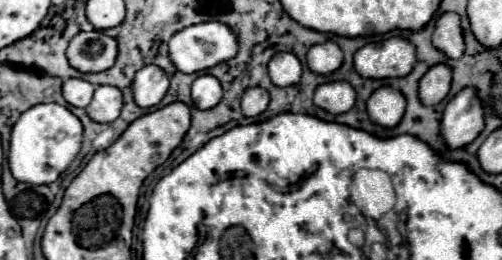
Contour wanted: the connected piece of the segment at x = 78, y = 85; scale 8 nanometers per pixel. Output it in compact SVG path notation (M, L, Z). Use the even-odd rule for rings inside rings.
M67 79L63 83L63 97L73 107L87 107L91 103L95 85L83 79Z

